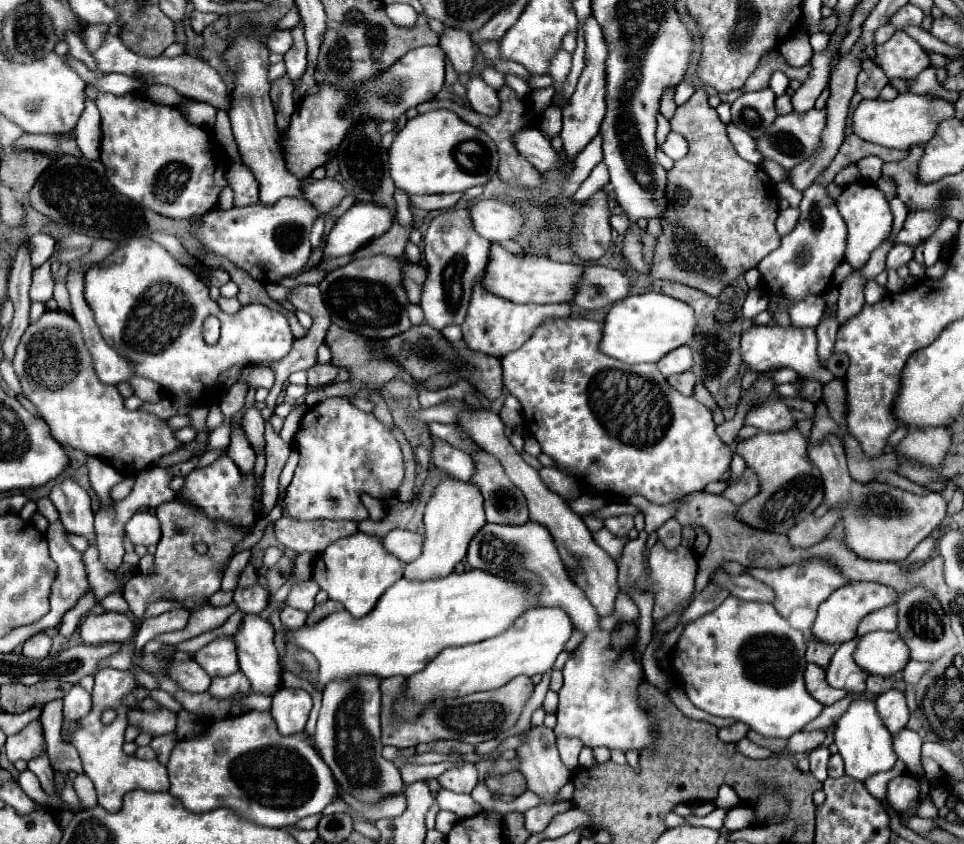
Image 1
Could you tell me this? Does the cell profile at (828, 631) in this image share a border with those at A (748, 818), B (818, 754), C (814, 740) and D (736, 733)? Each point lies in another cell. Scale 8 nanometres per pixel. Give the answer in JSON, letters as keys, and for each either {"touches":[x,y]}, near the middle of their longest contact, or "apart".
{"A":"apart","B":"apart","C":"apart","D":"apart"}

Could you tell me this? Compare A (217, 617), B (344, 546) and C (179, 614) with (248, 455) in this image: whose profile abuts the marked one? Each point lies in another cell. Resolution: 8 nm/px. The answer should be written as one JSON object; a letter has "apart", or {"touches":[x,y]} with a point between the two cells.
{"A":"apart","B":"apart","C":"apart"}

